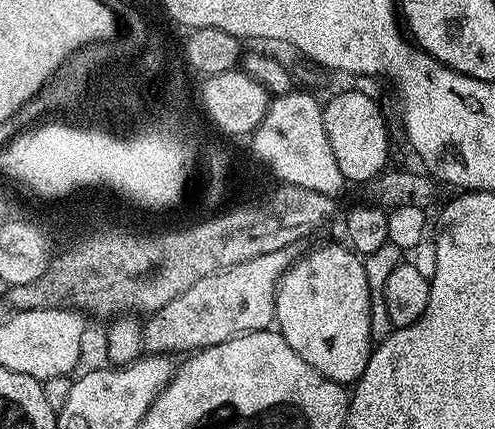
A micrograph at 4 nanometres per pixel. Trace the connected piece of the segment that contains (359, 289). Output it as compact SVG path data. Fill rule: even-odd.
M324 244L305 256L303 253L295 264L288 267L276 288L274 324L280 335L286 338L286 342L290 342L290 350L294 350L298 358L314 366L318 374L330 378L335 384L352 386L366 370L366 362L374 351L374 341L370 334L374 292L368 287L363 259L351 247L341 244Z

